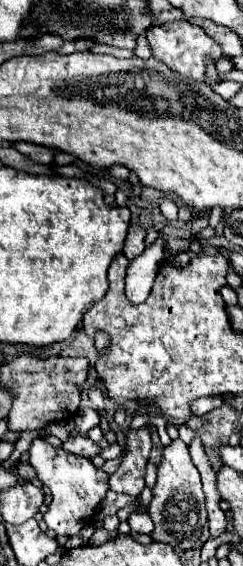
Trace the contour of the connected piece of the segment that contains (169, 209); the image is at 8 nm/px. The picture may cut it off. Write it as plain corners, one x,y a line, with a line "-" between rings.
169,197
161,199
161,213
165,215
167,221
177,221
177,205

